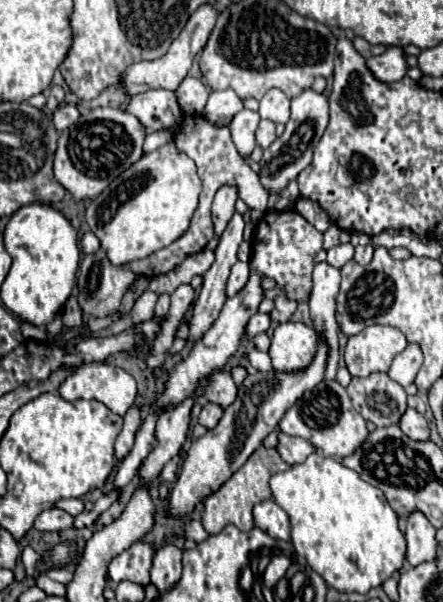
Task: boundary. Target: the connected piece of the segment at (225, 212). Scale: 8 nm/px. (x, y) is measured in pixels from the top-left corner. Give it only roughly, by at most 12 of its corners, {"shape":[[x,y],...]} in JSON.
{"shape":[[222,187],[212,203],[214,233],[222,237],[234,203],[236,189]]}

